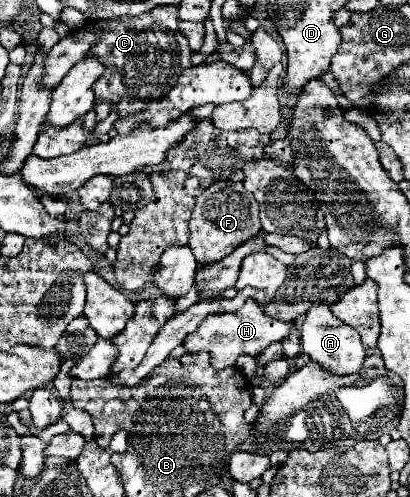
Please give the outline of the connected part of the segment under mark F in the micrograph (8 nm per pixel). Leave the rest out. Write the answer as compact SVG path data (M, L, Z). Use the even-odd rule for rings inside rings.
M226 179L212 183L204 193L198 195L190 219L190 247L194 251L196 261L200 265L216 263L226 255L230 255L238 245L252 239L262 229L258 213L260 213L260 205L254 199L254 195L236 193L234 181Z

